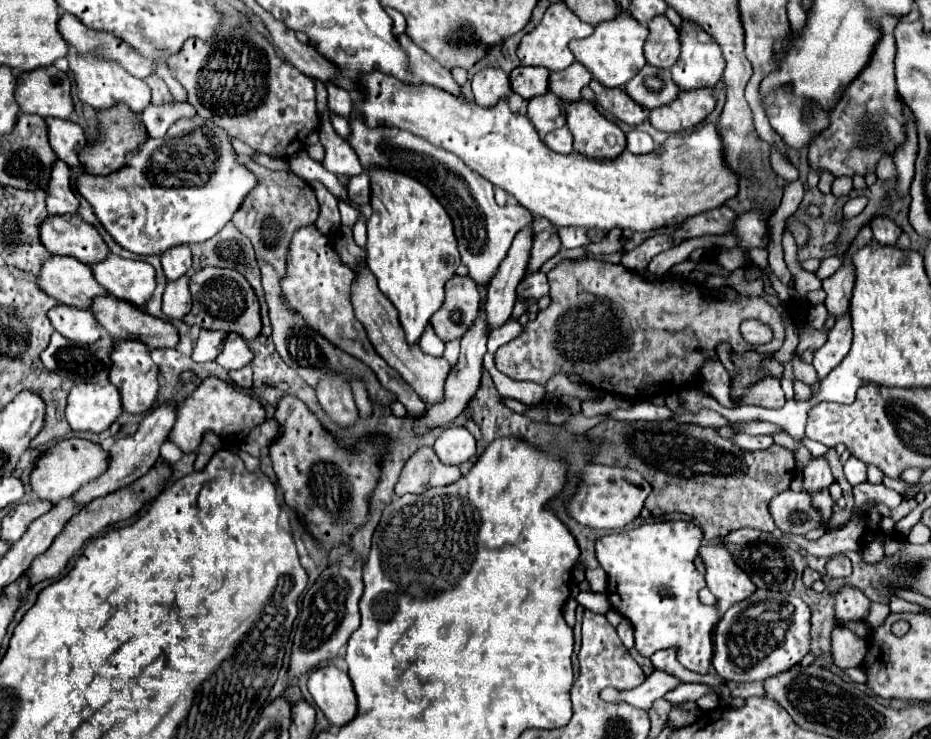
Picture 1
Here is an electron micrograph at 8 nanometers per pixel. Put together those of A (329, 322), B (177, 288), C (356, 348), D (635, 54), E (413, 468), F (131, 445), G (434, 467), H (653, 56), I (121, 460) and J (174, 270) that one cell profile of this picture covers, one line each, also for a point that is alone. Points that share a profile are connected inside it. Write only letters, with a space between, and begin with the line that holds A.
A C
B
D
E G
F I
H
J

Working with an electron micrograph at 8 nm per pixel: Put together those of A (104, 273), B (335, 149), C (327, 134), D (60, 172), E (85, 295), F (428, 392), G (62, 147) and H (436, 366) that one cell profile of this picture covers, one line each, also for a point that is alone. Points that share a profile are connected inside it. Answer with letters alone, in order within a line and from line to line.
A
B C
D
E
F H
G

